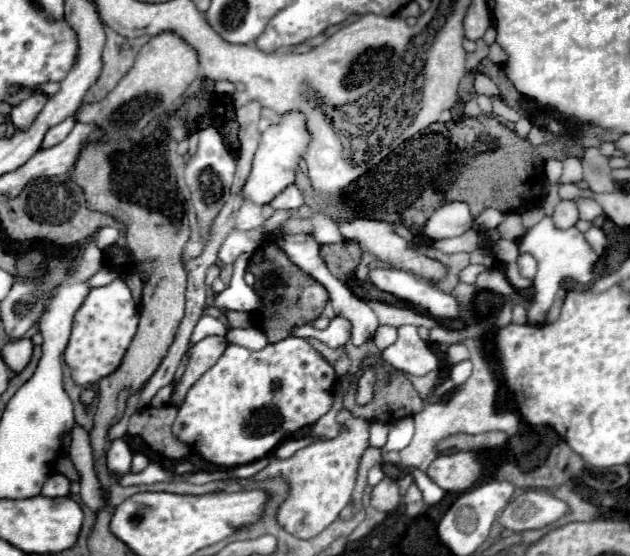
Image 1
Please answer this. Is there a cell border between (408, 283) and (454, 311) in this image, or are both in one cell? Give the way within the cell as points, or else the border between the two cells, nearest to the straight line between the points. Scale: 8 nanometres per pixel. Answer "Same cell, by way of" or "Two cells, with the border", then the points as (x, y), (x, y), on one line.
Same cell, by way of (452, 311)

